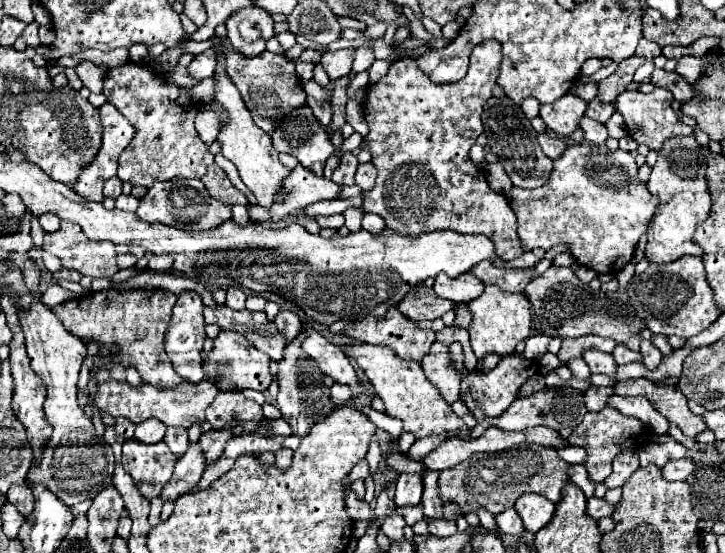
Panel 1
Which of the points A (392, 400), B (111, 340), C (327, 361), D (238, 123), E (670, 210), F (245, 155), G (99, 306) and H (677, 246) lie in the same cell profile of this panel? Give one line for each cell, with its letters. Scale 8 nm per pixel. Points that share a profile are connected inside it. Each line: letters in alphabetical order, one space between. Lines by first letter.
A
B G
C
D F
E H

